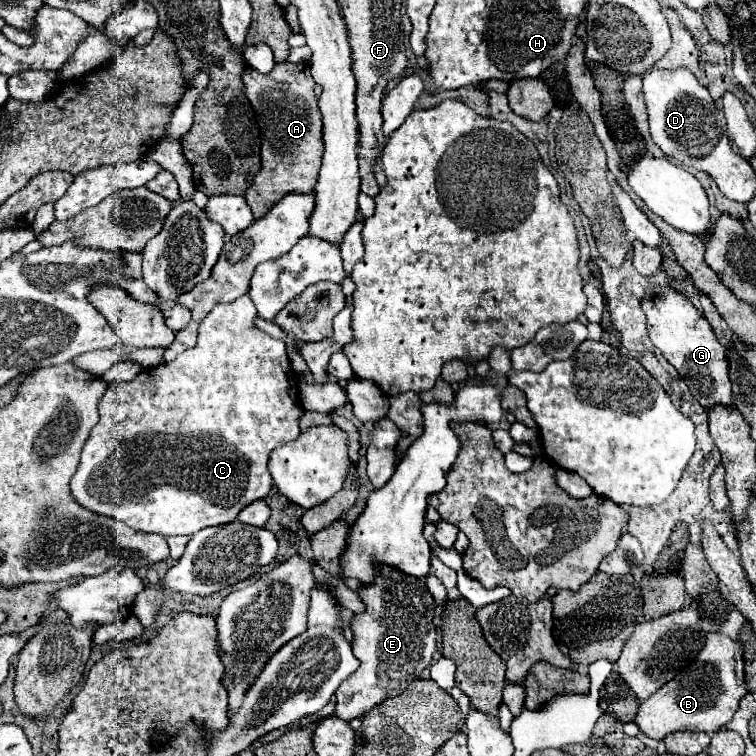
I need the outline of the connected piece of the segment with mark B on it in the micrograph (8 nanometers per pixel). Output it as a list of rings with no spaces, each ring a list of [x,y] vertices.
[[[714,632],[706,636],[706,650],[710,650],[710,658],[700,656],[688,674],[676,676],[676,680],[670,680],[660,692],[654,692],[640,704],[634,722],[648,738],[664,740],[676,730],[712,734],[732,720],[740,698],[748,692],[744,682],[742,644],[730,640],[722,632]]]

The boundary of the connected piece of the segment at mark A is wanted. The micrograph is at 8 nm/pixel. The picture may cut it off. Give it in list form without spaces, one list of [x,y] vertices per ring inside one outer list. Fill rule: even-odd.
[[[282,62],[268,74],[246,68],[242,80],[262,132],[262,168],[256,172],[244,198],[252,208],[254,218],[262,218],[286,192],[310,192],[314,188],[324,152],[322,120],[308,62]]]

